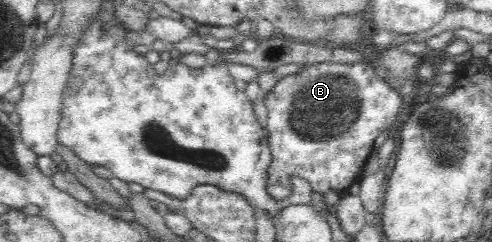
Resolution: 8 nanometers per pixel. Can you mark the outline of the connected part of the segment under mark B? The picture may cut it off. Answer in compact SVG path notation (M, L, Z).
M356 62L355 64L340 65L337 63L317 63L309 64L307 68L295 75L288 75L280 78L267 96L264 98L265 105L268 109L267 127L265 128L270 152L272 152L272 167L268 169L268 194L272 198L284 198L289 195L290 186L287 182L291 176L298 176L310 183L312 190L323 194L330 190L335 190L337 193L345 189L352 189L358 179L361 177L362 170L374 150L374 142L382 131L389 129L392 122L395 121L398 111L402 105L402 94L394 89L389 82L384 78L378 66L370 65L369 63Z

